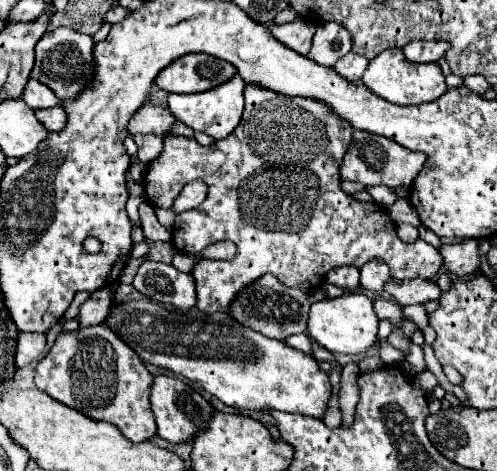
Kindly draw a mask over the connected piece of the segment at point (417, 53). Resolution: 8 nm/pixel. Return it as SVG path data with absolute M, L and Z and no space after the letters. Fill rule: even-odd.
M412 41L404 47L404 55L412 63L436 63L450 49L448 41Z

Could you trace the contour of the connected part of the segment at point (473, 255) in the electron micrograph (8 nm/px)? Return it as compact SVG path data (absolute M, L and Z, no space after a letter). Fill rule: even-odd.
M464 239L462 243L444 245L440 249L444 257L444 265L450 273L456 273L458 277L472 275L480 269L480 255L478 255L480 241L476 239Z

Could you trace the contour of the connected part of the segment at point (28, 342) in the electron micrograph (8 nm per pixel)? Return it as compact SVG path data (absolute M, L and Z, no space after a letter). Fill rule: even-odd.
M20 333L16 347L16 367L24 367L36 361L44 353L44 347L46 347L44 333Z

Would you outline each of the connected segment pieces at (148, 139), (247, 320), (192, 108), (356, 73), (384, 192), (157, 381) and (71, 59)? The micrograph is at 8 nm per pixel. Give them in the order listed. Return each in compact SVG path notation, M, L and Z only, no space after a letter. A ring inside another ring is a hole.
M134 135L134 143L138 145L138 155L134 161L152 163L162 153L162 139L154 139L152 135Z
M267 273L246 287L238 299L232 303L230 315L236 317L238 323L244 323L256 331L260 331L266 337L284 341L288 335L294 333L306 333L306 321L308 321L308 309L312 303L326 299L326 293L320 289L304 293L300 289L288 289L273 275Z
M234 75L226 85L210 89L210 91L202 91L202 93L192 93L192 95L168 95L168 107L170 111L188 127L192 127L194 131L202 131L214 139L224 139L228 137L240 123L242 119L242 111L244 111L244 79L240 79L238 75Z
M348 53L348 55L344 55L342 59L336 61L334 71L342 79L346 79L354 85L362 85L362 75L364 75L366 67L368 67L368 59L364 59L362 55L356 55L356 53Z
M378 185L378 187L368 187L366 189L372 197L374 197L374 201L378 203L378 205L382 205L382 207L392 207L394 205L394 201L398 199L398 195L394 193L394 189L392 187L384 187L384 185Z
M160 373L154 375L152 387L150 387L150 405L152 405L152 413L156 417L158 435L170 443L180 443L190 437L196 437L196 433L200 433L204 429L204 425L208 423L208 419L212 415L208 401L200 393L196 393L188 383L178 381L174 377L160 375Z
M58 27L42 35L36 45L36 63L32 69L32 79L48 85L58 99L76 99L84 89L92 85L94 79L94 39L90 35L78 33L70 27Z

